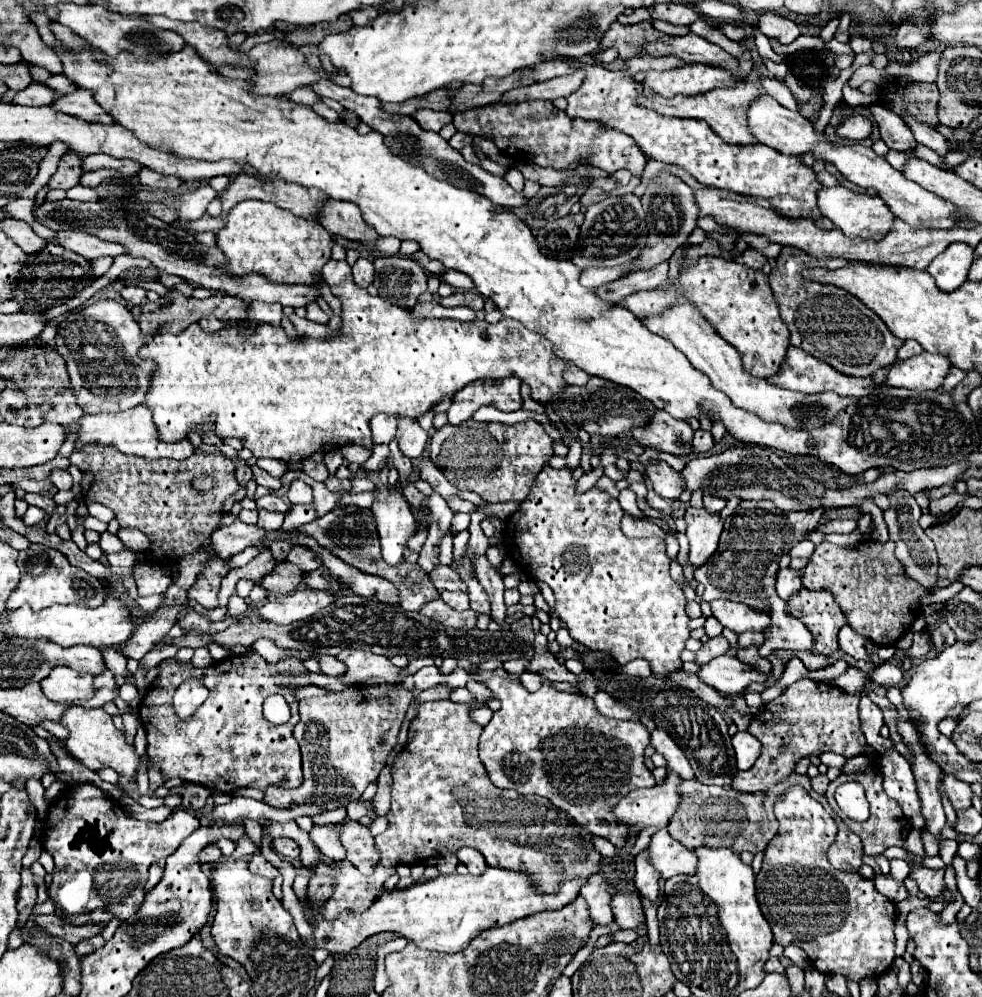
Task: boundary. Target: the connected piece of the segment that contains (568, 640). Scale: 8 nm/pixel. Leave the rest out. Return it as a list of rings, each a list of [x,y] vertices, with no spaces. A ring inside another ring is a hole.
[[[561,627],[557,632],[556,632],[556,641],[561,647],[574,647],[578,648],[578,651],[584,651],[585,647],[577,642],[575,642],[568,630],[566,628]]]

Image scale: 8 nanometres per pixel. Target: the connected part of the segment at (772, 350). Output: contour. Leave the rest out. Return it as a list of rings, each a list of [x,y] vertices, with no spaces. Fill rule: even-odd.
[[[706,255],[706,257],[700,257],[688,269],[680,271],[678,273],[678,281],[658,285],[656,289],[650,289],[650,291],[636,291],[636,293],[624,297],[616,305],[628,309],[630,313],[634,313],[638,319],[644,321],[644,319],[648,319],[652,315],[664,313],[666,309],[670,309],[682,297],[688,299],[704,315],[704,319],[716,329],[716,333],[724,341],[728,341],[732,347],[736,347],[740,351],[742,367],[750,375],[754,375],[754,377],[770,377],[772,373],[776,373],[776,369],[780,367],[780,361],[784,359],[784,353],[786,353],[786,347],[790,345],[790,341],[788,341],[788,329],[786,329],[786,325],[780,319],[776,299],[774,299],[772,289],[768,285],[768,277],[762,271],[750,269],[744,263],[738,263],[738,261],[730,261],[730,259],[724,259],[724,257],[710,257],[710,255]]]

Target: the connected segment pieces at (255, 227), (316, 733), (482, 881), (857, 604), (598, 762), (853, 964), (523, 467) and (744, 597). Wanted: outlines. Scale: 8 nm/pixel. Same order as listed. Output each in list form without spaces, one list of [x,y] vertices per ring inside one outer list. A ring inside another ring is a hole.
[[[242,201],[226,215],[224,229],[216,233],[216,245],[226,255],[226,273],[258,273],[278,285],[310,285],[312,275],[330,259],[334,237],[322,225],[312,225],[274,203]]]
[[[378,681],[376,687],[356,685],[326,697],[302,699],[300,721],[294,727],[294,737],[302,754],[308,754],[306,749],[316,749],[316,757],[302,755],[304,781],[298,789],[268,785],[264,791],[264,803],[276,809],[288,809],[296,803],[316,805],[322,811],[332,811],[346,807],[350,801],[358,801],[366,785],[376,781],[388,753],[396,745],[400,725],[412,699],[414,695],[410,691],[398,689],[396,685],[388,687],[384,681]],[[326,723],[330,723],[330,727]]]
[[[488,867],[482,875],[438,875],[436,879],[414,883],[408,889],[394,889],[382,891],[380,897],[366,909],[360,917],[352,917],[352,913],[344,913],[344,917],[336,917],[326,921],[320,917],[318,907],[310,907],[316,917],[314,939],[316,947],[328,949],[330,953],[346,953],[358,947],[366,937],[376,935],[380,931],[394,931],[406,939],[412,939],[420,949],[456,953],[466,949],[478,933],[512,923],[516,919],[542,913],[542,911],[556,911],[570,905],[580,889],[588,883],[588,877],[568,877],[562,873],[564,879],[560,881],[560,889],[556,893],[538,893],[532,883],[530,873],[526,871],[510,871],[500,867]]]
[[[866,539],[850,547],[838,547],[828,541],[820,543],[802,569],[802,585],[806,589],[830,591],[844,611],[848,625],[884,647],[896,645],[896,641],[910,631],[910,623],[920,615],[922,597],[934,591],[934,587],[908,583],[908,575],[894,555],[892,539],[886,543]]]
[[[490,675],[482,681],[488,685],[492,695],[502,707],[492,715],[490,723],[480,735],[480,761],[484,763],[488,777],[500,789],[514,789],[522,795],[546,797],[554,807],[566,811],[580,827],[592,835],[600,835],[622,847],[628,837],[628,827],[618,825],[612,817],[612,807],[630,791],[640,787],[654,787],[652,773],[644,767],[644,749],[650,733],[640,721],[618,721],[596,713],[592,699],[581,693],[558,693],[550,684],[540,687],[535,693],[528,693],[520,685]]]
[[[802,787],[788,789],[776,801],[774,815],[779,823],[778,835],[766,847],[762,871],[756,875],[756,897],[772,927],[774,941],[782,947],[798,943],[798,947],[802,947],[810,957],[812,965],[826,975],[840,973],[846,979],[862,981],[888,971],[894,961],[896,905],[888,897],[880,895],[872,881],[862,879],[858,873],[844,873],[832,867],[828,861],[828,847],[836,837],[836,821]]]
[[[468,419],[456,427],[444,425],[430,439],[430,461],[442,469],[450,483],[462,491],[474,491],[488,503],[524,501],[536,475],[554,455],[554,441],[544,425],[528,419],[516,425],[480,423]]]
[[[742,501],[734,515],[726,519],[716,553],[694,573],[694,579],[704,587],[704,601],[732,599],[746,605],[756,605],[756,609],[770,609],[772,629],[768,629],[768,637],[760,647],[762,657],[768,657],[774,649],[812,651],[814,641],[810,631],[802,621],[788,615],[786,603],[774,591],[774,579],[778,573],[778,559],[800,543],[808,531],[816,529],[822,515],[824,509],[788,513],[780,511],[770,501]]]

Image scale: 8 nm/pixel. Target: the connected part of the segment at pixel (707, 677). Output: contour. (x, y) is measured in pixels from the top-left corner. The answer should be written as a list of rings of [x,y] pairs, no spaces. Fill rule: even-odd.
[[[728,653],[700,665],[696,675],[702,683],[714,687],[722,695],[738,695],[752,681],[766,681],[766,675],[742,663],[738,657],[730,657]]]

